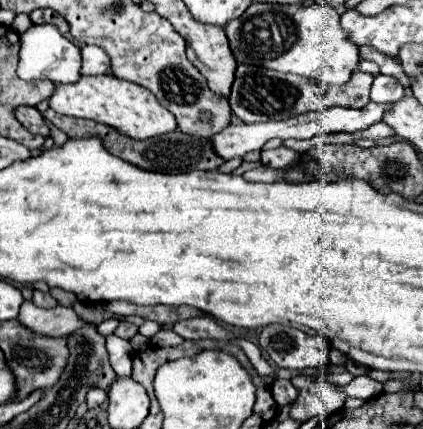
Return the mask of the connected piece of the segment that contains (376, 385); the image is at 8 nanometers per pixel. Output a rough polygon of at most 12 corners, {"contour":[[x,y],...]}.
{"contour":[[356,376],[338,386],[346,398],[374,398],[382,384],[368,376]]}

